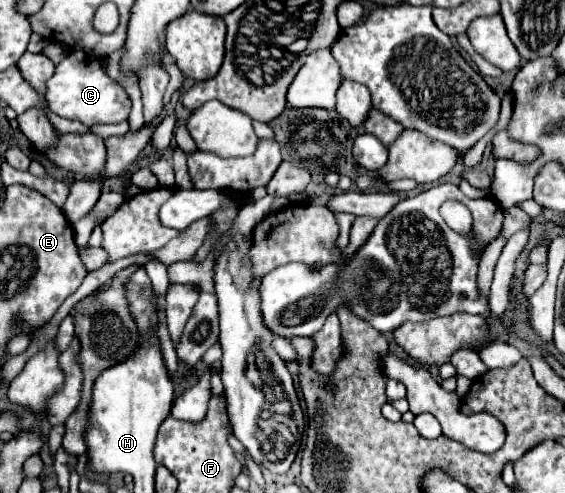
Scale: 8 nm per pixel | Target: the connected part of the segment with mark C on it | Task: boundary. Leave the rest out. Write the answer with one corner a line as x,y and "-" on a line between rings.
72,51
68,57
64,57
58,65
54,75
46,83
46,93
44,93
48,107
66,119
78,119
80,123
92,127
98,123
120,123
126,121
132,109
132,101
126,95
126,91
114,83
102,63
98,59
92,59
84,55
82,51

